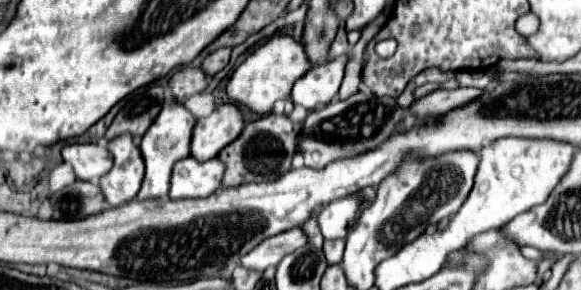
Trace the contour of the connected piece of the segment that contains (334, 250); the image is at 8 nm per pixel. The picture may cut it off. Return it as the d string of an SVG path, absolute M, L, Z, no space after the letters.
M337 239L337 241L325 243L325 245L323 245L323 251L325 251L327 263L329 263L329 265L341 263L341 257L343 257L343 249L345 249L345 239Z

